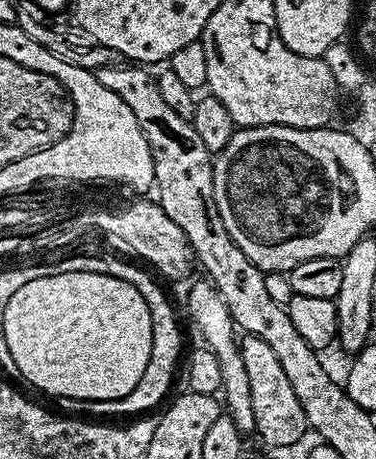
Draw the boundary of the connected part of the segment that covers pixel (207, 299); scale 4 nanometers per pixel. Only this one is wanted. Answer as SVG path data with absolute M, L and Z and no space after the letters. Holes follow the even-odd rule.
M201 279L190 289L190 317L198 324L202 332L205 348L211 349L220 359L220 390L221 400L224 402L224 413L236 423L236 427L244 435L254 433L256 427L256 414L252 411L252 391L248 384L248 371L244 368L244 359L240 348L239 338L234 338L236 326L224 299L215 291L209 280ZM226 400L226 401L225 401Z

